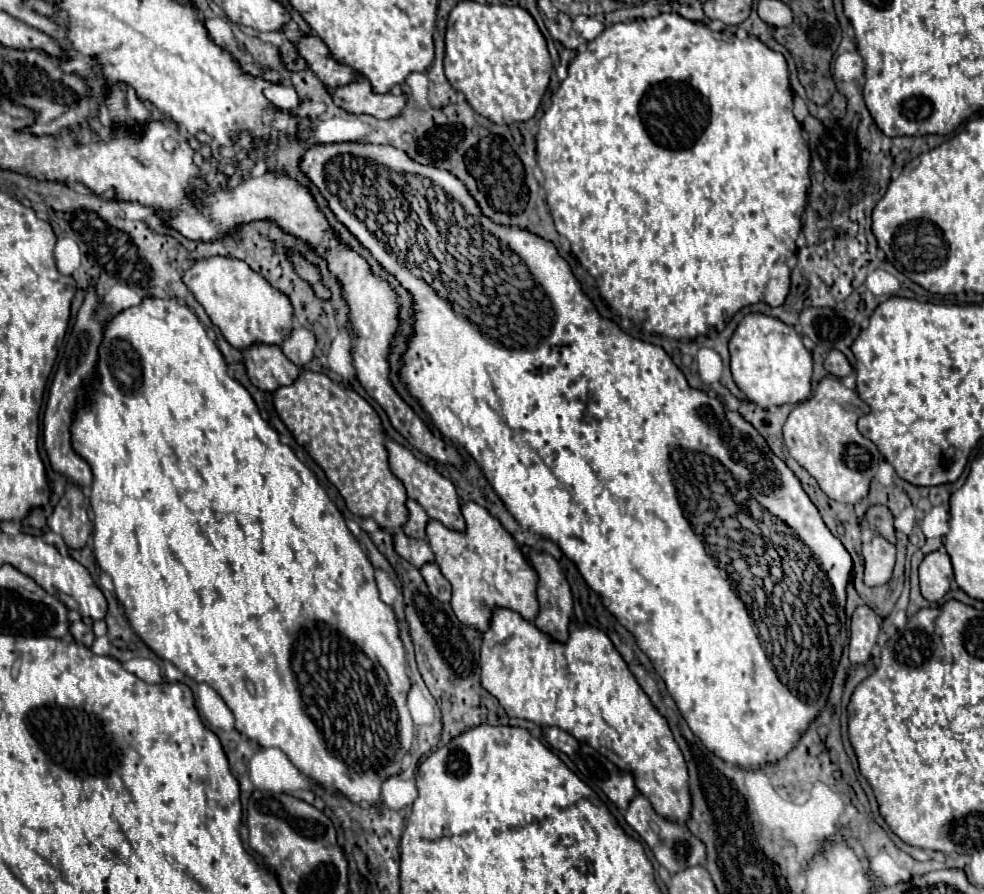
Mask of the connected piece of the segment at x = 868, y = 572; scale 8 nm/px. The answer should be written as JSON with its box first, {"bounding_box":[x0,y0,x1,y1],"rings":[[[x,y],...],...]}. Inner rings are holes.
{"bounding_box":[863,536,895,586],"rings":[[[877,536],[871,542],[863,544],[865,574],[863,582],[867,586],[881,586],[891,578],[895,566],[895,546],[885,538]]]}

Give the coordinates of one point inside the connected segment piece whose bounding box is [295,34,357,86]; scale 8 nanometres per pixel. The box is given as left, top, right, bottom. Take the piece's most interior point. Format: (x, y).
(311, 48)

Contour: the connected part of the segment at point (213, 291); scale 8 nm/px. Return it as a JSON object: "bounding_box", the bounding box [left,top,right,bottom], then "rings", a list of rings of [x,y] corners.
{"bounding_box":[183,256,293,350],"rings":[[[221,256],[197,260],[183,274],[183,282],[205,308],[211,322],[221,330],[225,340],[237,350],[245,350],[255,342],[281,344],[293,328],[293,306],[289,298],[241,260]]]}

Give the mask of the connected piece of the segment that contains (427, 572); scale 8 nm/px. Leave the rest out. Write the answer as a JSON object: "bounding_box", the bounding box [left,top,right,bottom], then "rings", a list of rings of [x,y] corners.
{"bounding_box":[421,562,451,602],"rings":[[[427,562],[421,566],[421,574],[427,582],[429,592],[441,600],[441,602],[449,602],[451,600],[451,584],[447,582],[447,578],[441,574],[439,566],[435,562]]]}

